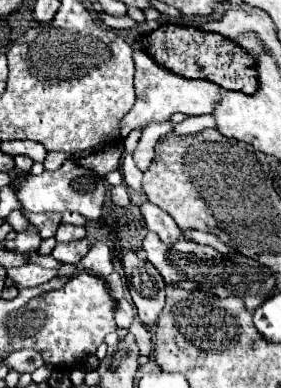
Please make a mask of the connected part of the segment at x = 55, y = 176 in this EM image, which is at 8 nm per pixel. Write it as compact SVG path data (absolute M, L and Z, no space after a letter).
M65 161L55 171L43 171L41 175L29 173L23 181L19 181L17 199L21 201L21 207L27 213L75 211L85 219L99 219L105 199L105 181L97 173L77 167L73 161Z

